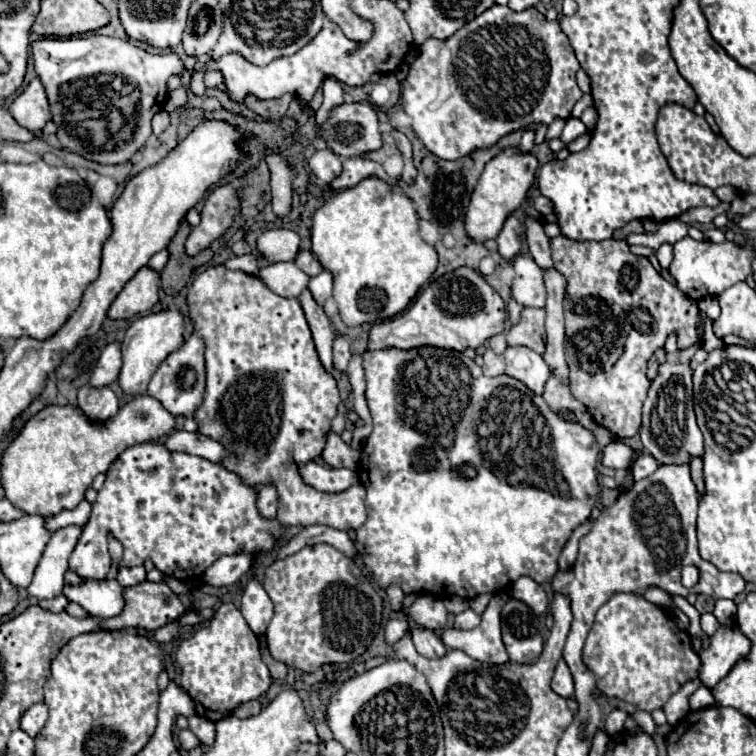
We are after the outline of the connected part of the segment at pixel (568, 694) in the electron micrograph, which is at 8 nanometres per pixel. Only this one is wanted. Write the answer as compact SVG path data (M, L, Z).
M564 660L558 662L556 666L556 672L554 672L554 678L552 678L552 690L562 696L562 698L572 698L574 694L574 682L572 682L572 674L566 666Z

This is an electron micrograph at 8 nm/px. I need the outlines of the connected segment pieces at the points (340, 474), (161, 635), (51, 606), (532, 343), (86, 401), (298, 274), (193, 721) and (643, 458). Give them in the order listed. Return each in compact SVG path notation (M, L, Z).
M320 462L298 464L298 474L308 486L320 492L342 492L358 482L354 470L330 468L330 466L322 466Z
M170 622L170 624L162 626L162 628L158 628L158 630L154 632L154 638L156 638L158 642L170 642L170 640L176 636L176 632L178 632L178 622Z
M56 596L52 600L40 600L40 606L48 612L62 612L66 608L66 604L68 604L66 596Z
M524 308L516 326L506 332L510 346L526 346L538 354L544 354L544 316L542 308Z
M86 384L78 390L78 406L92 420L108 420L118 412L118 398L108 386L94 388Z
M294 262L270 264L258 272L258 278L278 296L286 296L286 286L306 286L310 280Z
M196 714L190 716L188 722L190 722L190 730L198 736L198 740L200 740L202 744L206 744L206 746L212 746L214 734L216 734L214 722L210 722L210 720L202 718L202 716L196 716Z
M640 454L634 462L634 468L632 468L632 476L634 480L642 480L646 476L650 476L654 470L658 468L658 462L650 456L650 454Z

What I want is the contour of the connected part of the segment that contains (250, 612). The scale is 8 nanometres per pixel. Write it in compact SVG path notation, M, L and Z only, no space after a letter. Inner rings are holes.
M256 578L248 580L248 592L242 594L240 612L256 636L262 636L272 620L272 602Z

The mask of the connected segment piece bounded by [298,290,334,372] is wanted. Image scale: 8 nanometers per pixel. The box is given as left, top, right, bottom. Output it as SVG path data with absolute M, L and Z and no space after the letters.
M304 290L298 300L304 308L308 326L312 330L312 338L314 338L314 344L316 344L318 358L320 358L322 366L326 368L326 372L332 372L332 340L334 340L332 324L330 324L328 316L324 314L324 310L314 302L314 298L308 290Z

